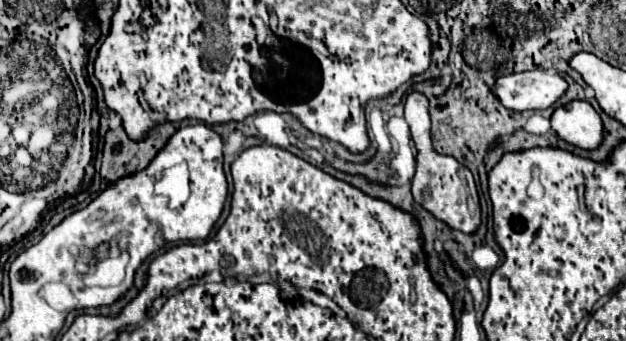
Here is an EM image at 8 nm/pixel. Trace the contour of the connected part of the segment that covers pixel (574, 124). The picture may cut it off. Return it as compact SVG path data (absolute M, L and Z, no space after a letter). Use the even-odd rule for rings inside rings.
M580 99L556 107L552 113L552 129L566 143L582 149L596 149L602 141L600 115L588 101Z

